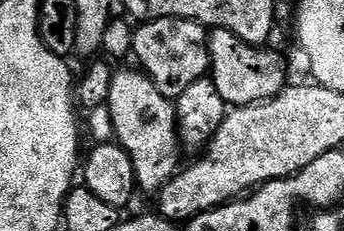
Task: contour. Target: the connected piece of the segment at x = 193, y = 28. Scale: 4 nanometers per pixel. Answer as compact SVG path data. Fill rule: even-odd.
M153 19L135 27L134 58L139 58L138 66L142 68L146 76L153 81L153 85L163 96L169 100L176 100L193 85L193 81L204 78L210 72L211 58L209 57L209 45L207 37L209 31L202 23L192 19Z

